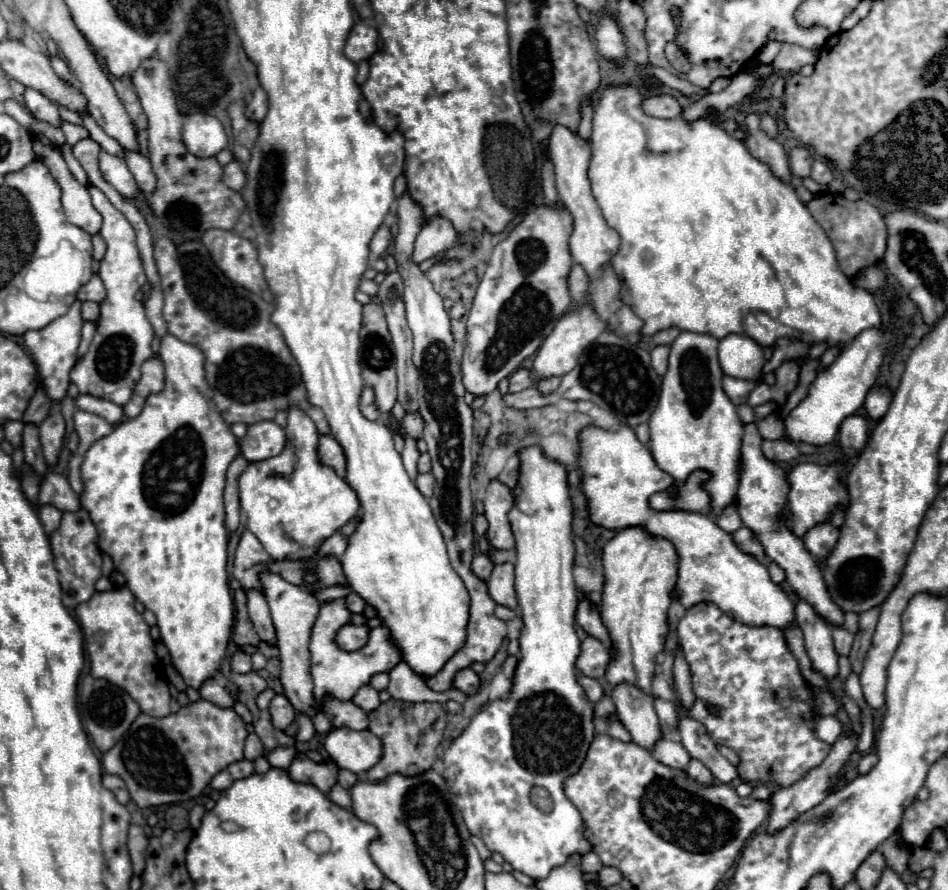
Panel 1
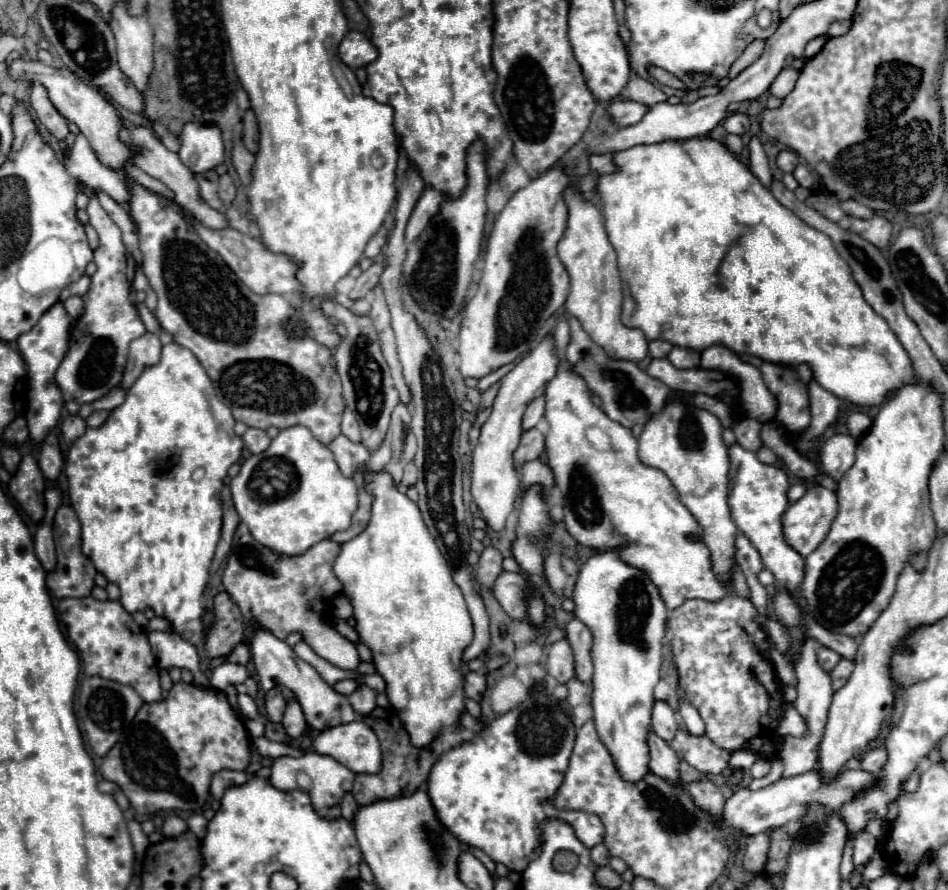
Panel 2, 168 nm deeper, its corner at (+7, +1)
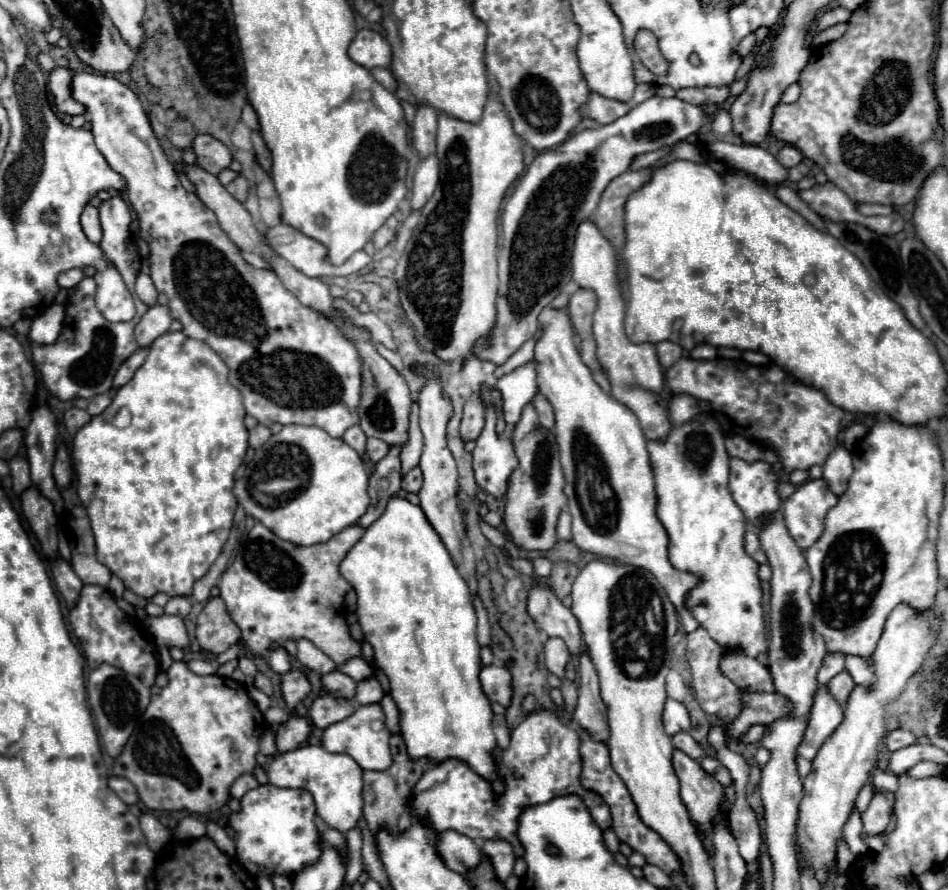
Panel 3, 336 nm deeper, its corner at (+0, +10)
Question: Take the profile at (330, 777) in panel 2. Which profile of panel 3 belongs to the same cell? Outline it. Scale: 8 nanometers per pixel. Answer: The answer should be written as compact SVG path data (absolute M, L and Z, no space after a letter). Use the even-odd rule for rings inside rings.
M300 746L278 754L268 766L270 784L280 788L304 788L314 796L318 816L330 826L342 830L356 828L362 814L362 768L348 754L330 754L322 746Z

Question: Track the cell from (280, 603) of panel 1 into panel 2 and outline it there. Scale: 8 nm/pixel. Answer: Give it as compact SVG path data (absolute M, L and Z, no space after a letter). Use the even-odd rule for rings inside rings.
M289 701L281 723L291 739L299 739L307 731L307 721L305 721L305 715L303 715L301 705L297 701Z

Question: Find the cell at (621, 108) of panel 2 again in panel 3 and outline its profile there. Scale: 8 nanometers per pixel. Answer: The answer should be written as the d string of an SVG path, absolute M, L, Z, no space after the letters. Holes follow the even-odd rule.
M592 92L590 100L588 100L588 106L584 106L584 116L594 118L598 124L610 124L616 118L628 114L630 108L632 108L630 102L610 100L610 98L604 98L604 96Z

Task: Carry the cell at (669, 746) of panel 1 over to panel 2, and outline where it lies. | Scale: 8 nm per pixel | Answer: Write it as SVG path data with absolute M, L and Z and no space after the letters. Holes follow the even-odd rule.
M681 761L681 779L683 779L683 783L685 785L689 785L689 783L693 783L693 781L697 781L697 779L705 779L705 775L701 773L701 771L697 771L697 769L693 769L689 763L685 763L685 761Z

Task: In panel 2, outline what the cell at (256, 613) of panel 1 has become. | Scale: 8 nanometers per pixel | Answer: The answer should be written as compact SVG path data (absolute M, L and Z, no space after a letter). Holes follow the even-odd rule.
M265 629L255 631L255 639L251 641L251 659L259 673L261 689L269 691L269 689L273 689L273 685L285 685L287 689L291 689L295 693L295 697L299 699L301 707L305 709L305 719L311 729L323 731L323 729L345 725L345 723L351 723L357 719L357 713L351 709L349 699L345 695L337 693L333 687L329 687L317 675L317 671L313 671L313 667L309 667L309 663L305 663L303 659L297 659L295 651L285 641L271 635L269 631L265 631Z

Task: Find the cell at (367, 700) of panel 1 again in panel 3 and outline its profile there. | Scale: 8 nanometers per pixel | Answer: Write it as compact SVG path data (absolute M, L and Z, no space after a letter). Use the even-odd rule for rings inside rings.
M372 676L372 678L366 678L366 680L358 682L354 700L356 700L358 704L376 704L376 702L382 700L382 696L384 696L384 692L382 692L378 680Z

